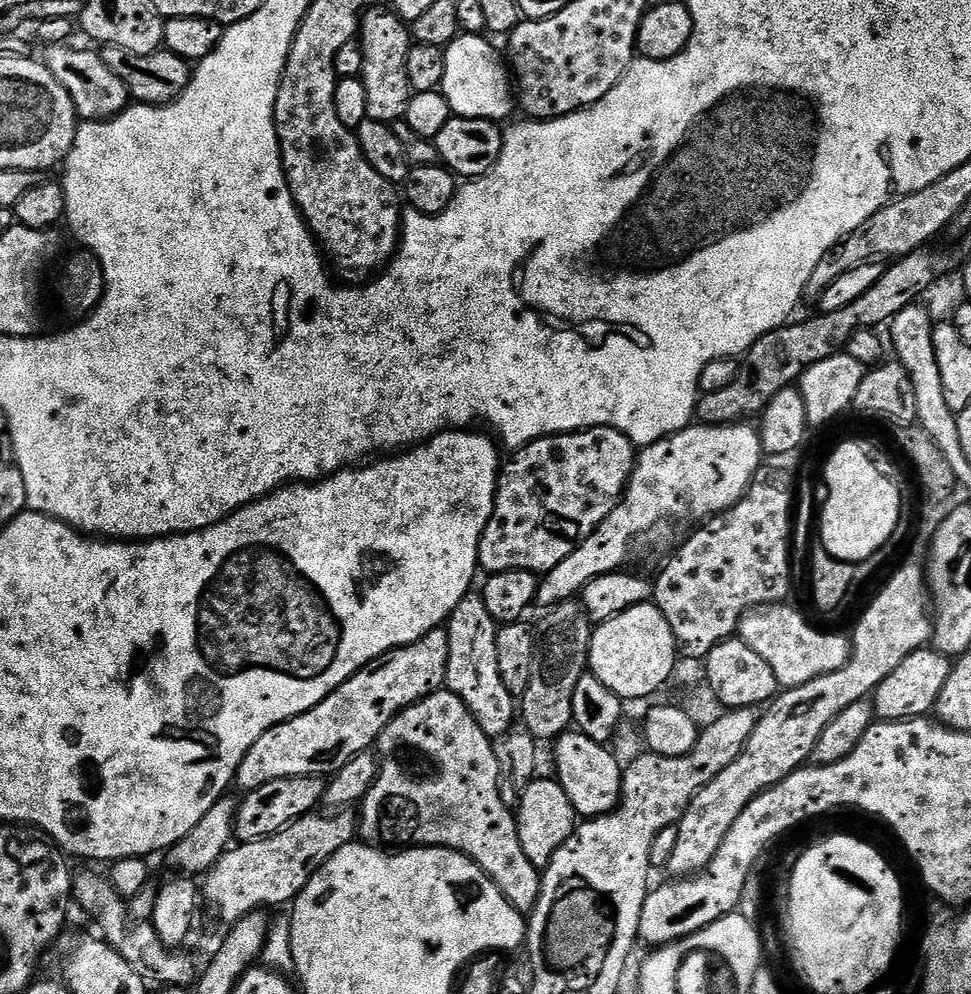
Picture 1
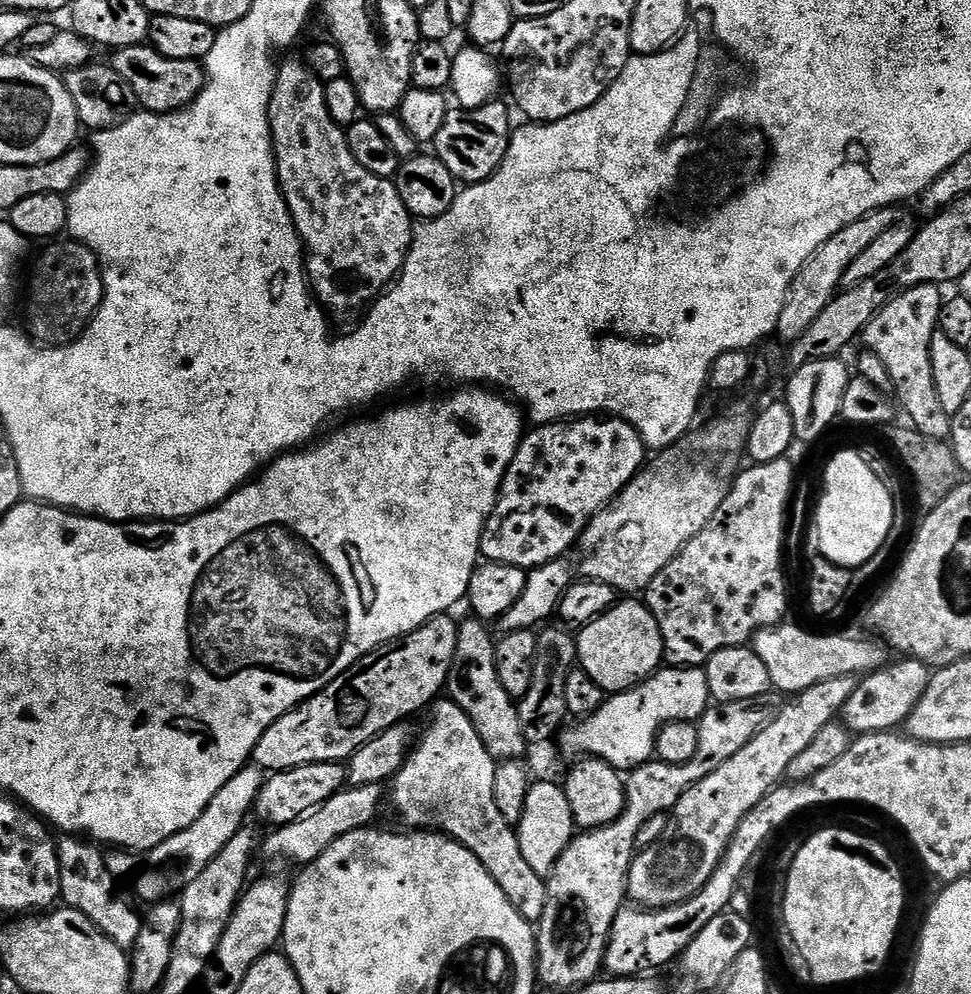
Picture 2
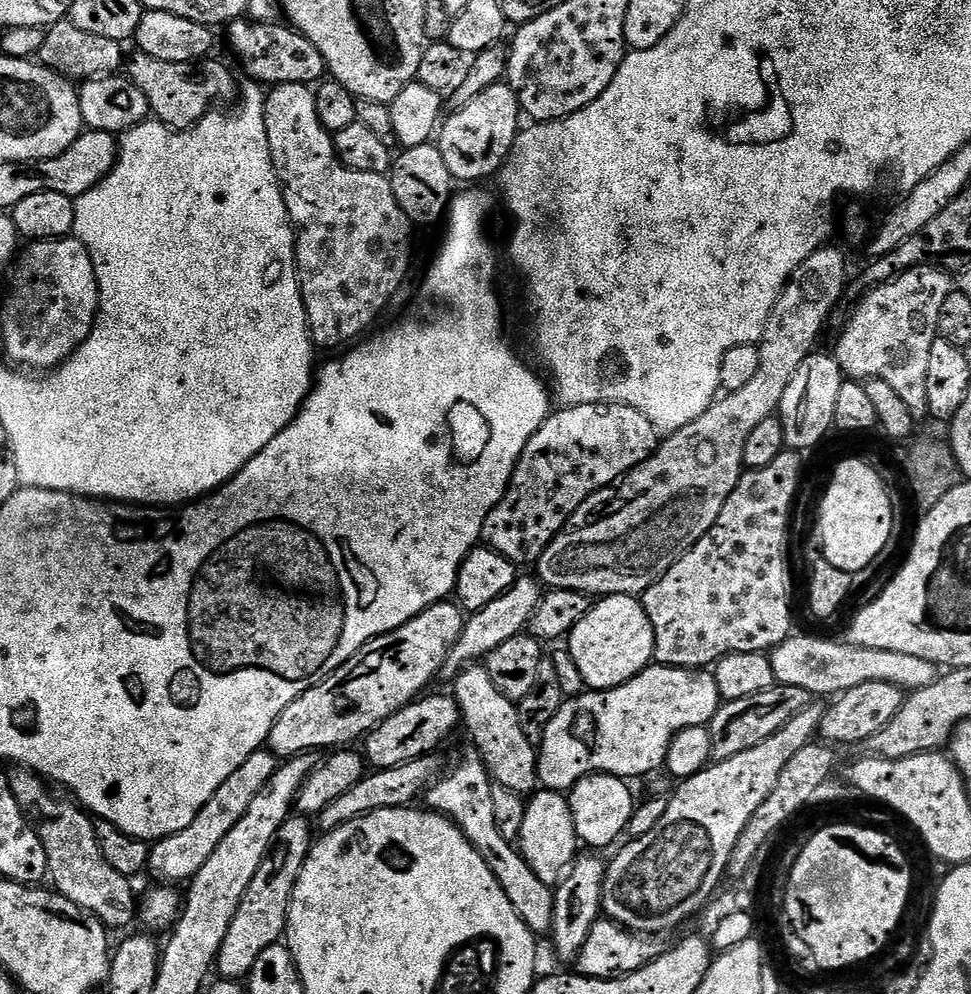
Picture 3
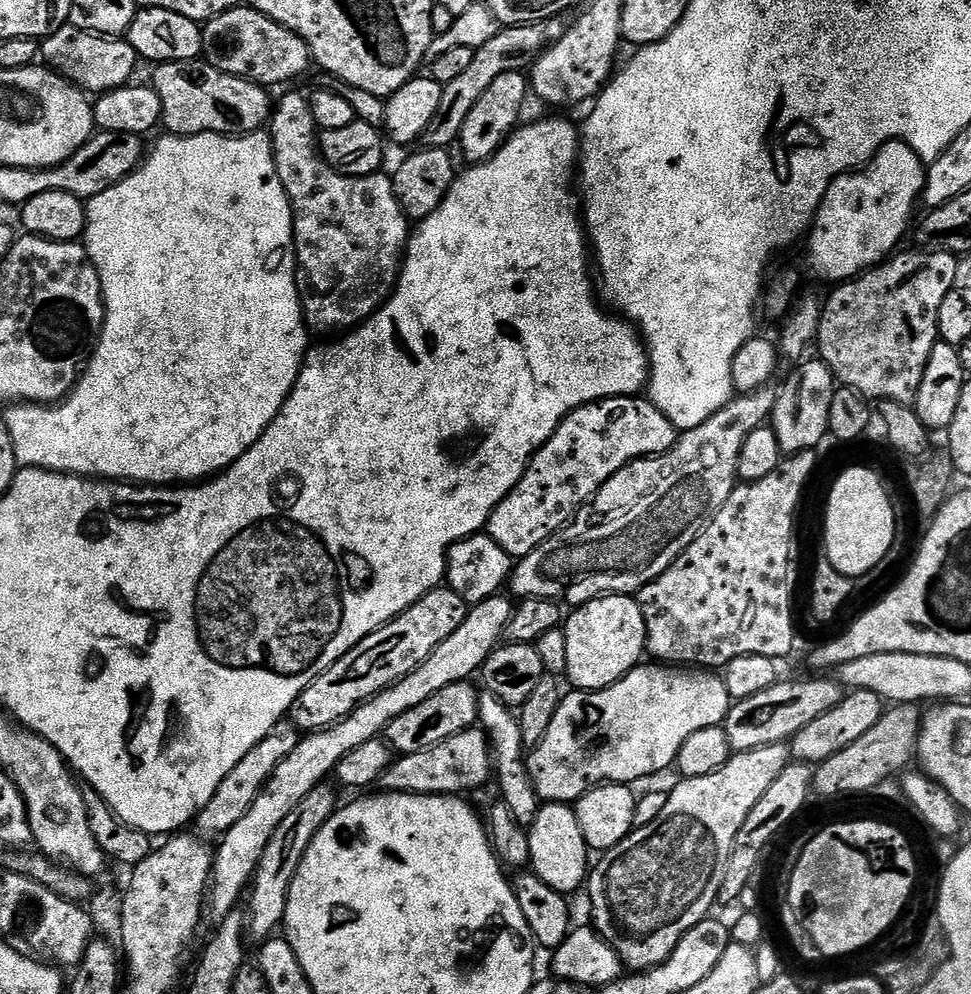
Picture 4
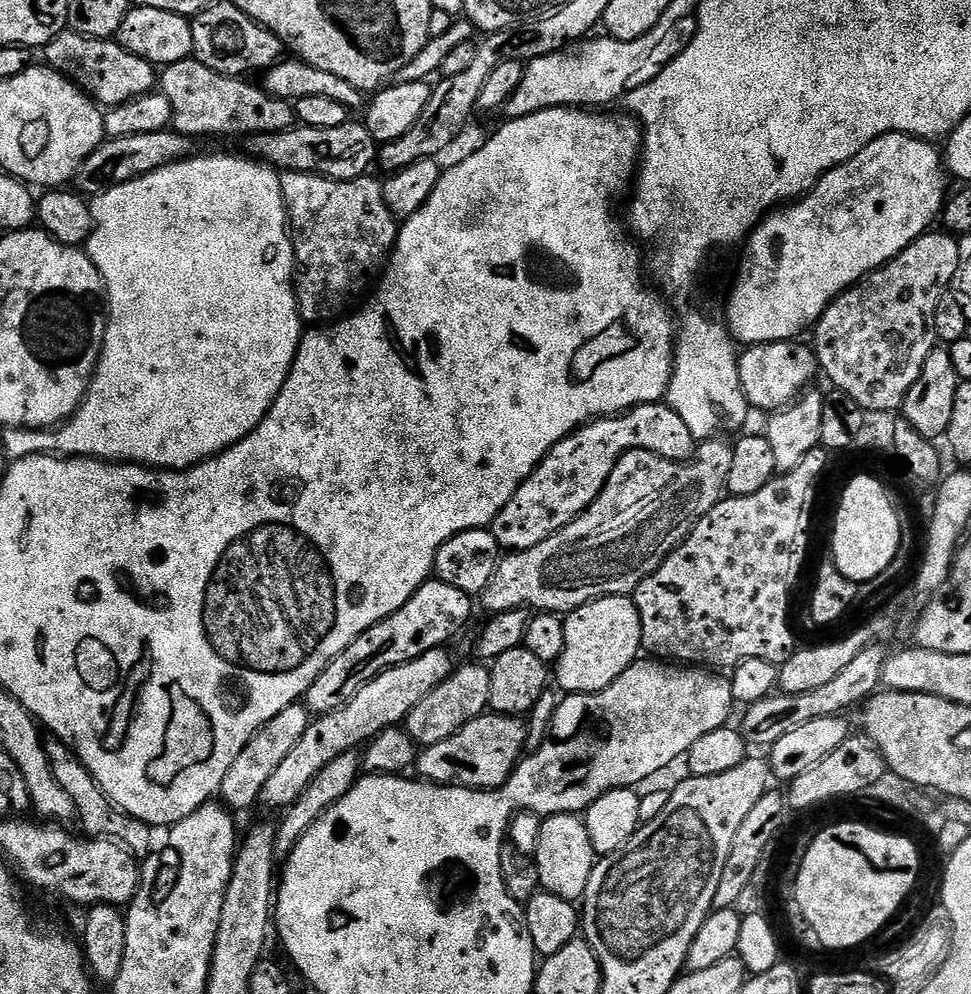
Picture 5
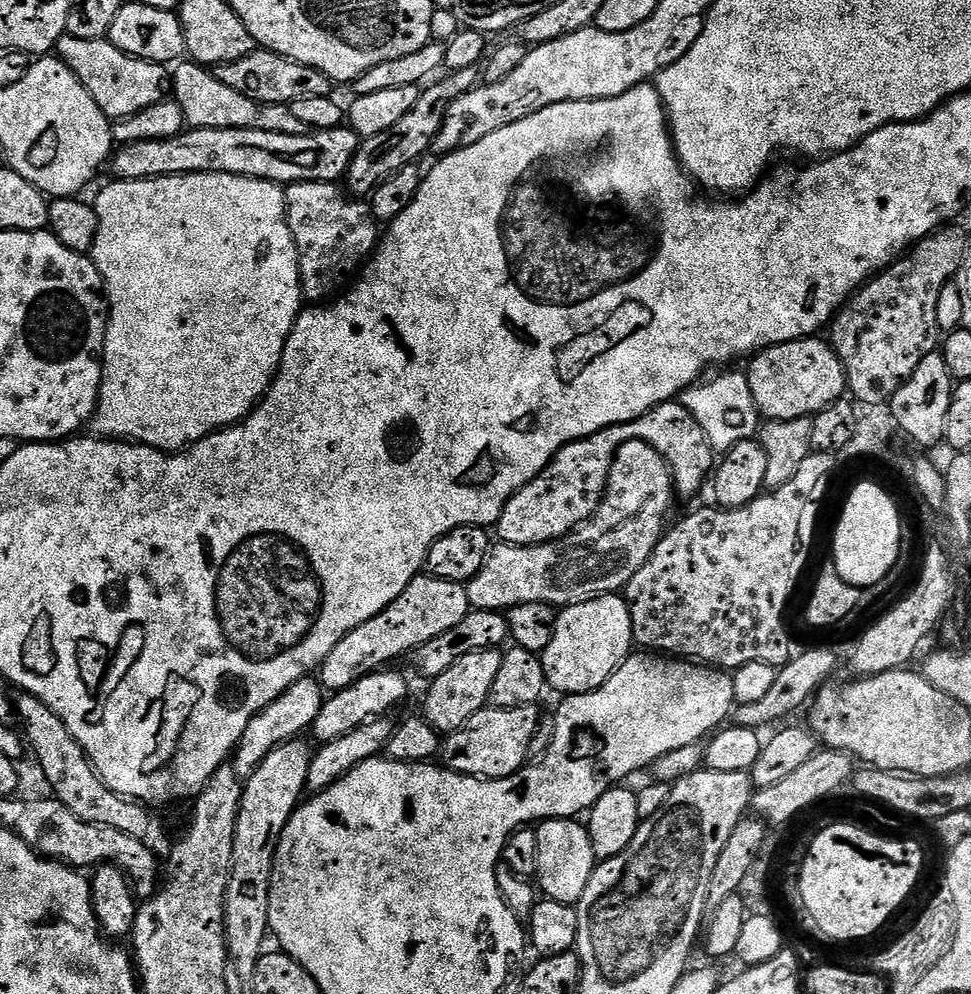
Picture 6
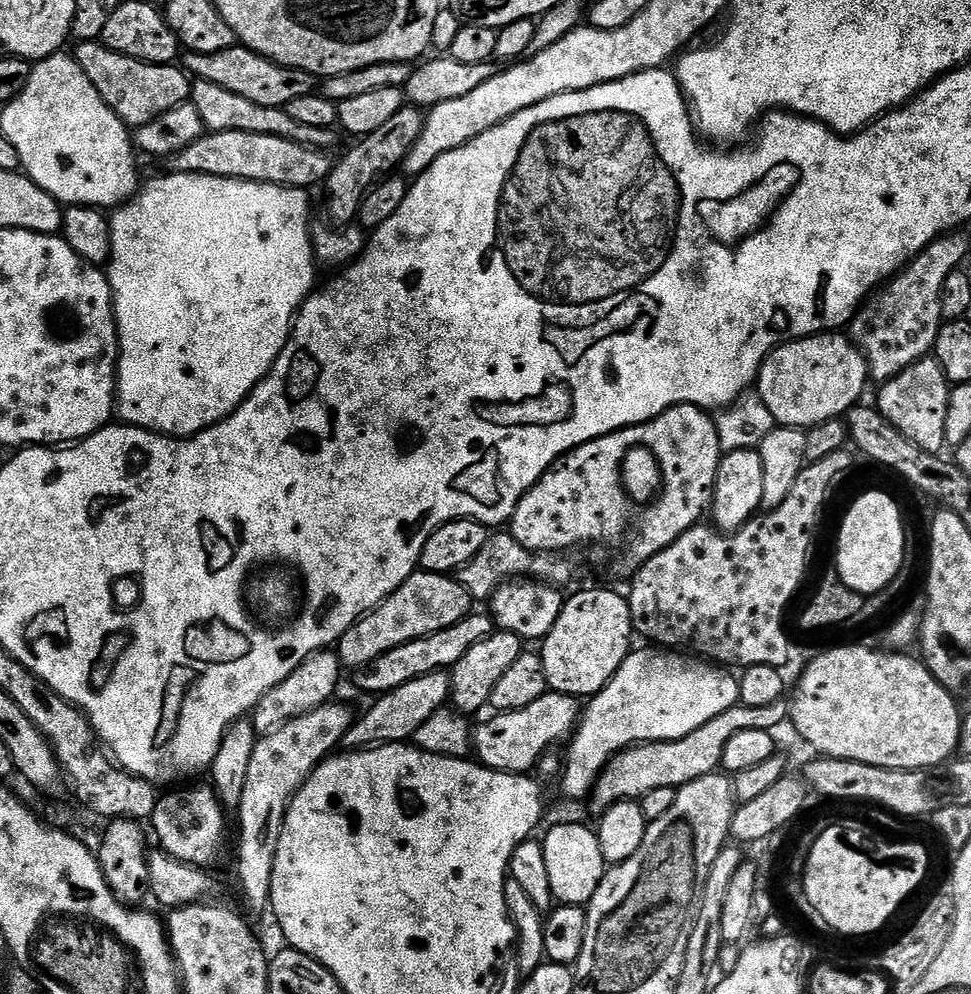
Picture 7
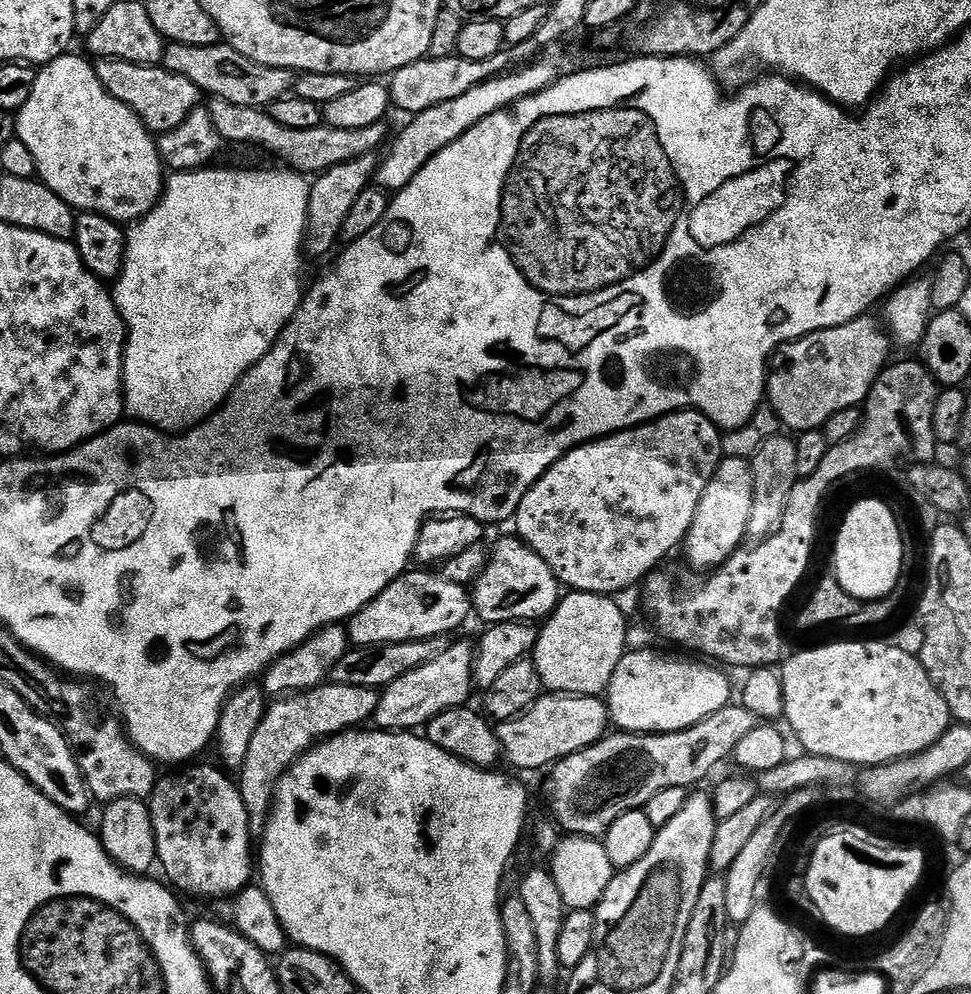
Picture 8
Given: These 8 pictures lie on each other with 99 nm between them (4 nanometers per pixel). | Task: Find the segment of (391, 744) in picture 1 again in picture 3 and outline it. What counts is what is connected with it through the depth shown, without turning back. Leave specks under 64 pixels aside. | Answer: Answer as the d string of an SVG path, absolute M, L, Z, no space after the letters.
M478 758L464 760L449 776L441 775L429 787L426 793L427 807L448 817L460 827L470 846L474 846L474 850L482 854L482 862L486 862L494 878L498 878L498 886L502 886L506 898L510 898L514 914L518 914L518 918L526 922L528 929L534 934L551 933L556 901L553 885L542 882L542 878L538 878L538 874L530 870L526 858L520 855L519 847L514 846L513 841L502 838L494 819L493 783L482 761Z

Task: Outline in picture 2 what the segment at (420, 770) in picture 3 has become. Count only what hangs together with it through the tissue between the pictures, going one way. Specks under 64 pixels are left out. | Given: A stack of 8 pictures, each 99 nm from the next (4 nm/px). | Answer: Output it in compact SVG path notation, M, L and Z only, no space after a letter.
M370 784L368 786L345 786L341 792L334 794L322 806L318 806L312 812L307 812L302 818L290 822L286 826L276 828L269 840L265 839L262 844L262 852L273 856L276 860L289 860L292 864L307 866L315 862L324 851L342 834L350 834L356 828L367 828L373 823L372 820L382 808L381 785Z

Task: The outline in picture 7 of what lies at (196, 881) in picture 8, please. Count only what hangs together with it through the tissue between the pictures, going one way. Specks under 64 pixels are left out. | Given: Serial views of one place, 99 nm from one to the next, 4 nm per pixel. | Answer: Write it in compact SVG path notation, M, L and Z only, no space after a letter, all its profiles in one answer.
M184 786L179 790L168 790L168 792L157 799L154 806L154 814L150 821L150 827L156 831L156 840L159 847L174 858L178 858L187 864L199 864L201 866L208 866L208 863L215 858L220 852L220 847L224 844L224 831L228 828L228 820L226 809L216 796L215 788L205 786L205 788L188 788L192 786Z

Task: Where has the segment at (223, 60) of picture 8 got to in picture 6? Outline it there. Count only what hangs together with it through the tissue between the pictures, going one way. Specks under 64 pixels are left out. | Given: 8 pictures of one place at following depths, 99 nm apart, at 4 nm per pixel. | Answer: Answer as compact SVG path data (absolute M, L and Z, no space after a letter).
M260 48L238 62L215 65L214 71L221 82L230 86L230 90L238 90L238 94L246 94L246 98L254 98L254 102L259 104L290 106L298 102L298 98L326 98L334 92L334 81L322 74L322 70L314 66L302 66L302 62L294 62L268 48Z

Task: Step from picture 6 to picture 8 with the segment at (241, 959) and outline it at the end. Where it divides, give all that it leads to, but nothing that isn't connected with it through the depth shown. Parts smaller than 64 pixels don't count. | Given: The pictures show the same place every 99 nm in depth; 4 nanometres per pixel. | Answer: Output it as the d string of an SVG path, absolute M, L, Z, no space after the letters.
M325 682L308 692L297 692L269 703L262 723L254 730L254 739L250 741L250 750L246 754L243 766L238 770L238 783L242 800L246 802L246 814L250 818L250 831L263 833L268 825L268 813L272 811L272 802L277 784L284 773L320 741L336 736L339 732L359 729L373 719L380 701L380 692L375 688L362 686L342 686Z

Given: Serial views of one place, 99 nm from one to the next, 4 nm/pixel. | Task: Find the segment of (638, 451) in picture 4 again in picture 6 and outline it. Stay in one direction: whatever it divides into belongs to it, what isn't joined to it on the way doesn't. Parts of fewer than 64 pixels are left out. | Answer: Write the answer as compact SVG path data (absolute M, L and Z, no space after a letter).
M680 402L660 404L630 424L616 424L613 428L604 428L601 432L587 436L585 440L575 440L573 444L567 444L566 447L560 449L539 476L535 476L530 483L508 499L508 505L504 507L504 512L494 525L494 531L500 535L497 537L505 544L518 546L545 544L551 540L560 540L587 520L592 519L600 506L600 501L604 499L604 491L608 489L608 475L612 469L612 459L615 458L616 451L631 440L641 440L651 444L652 449L667 462L672 473L675 491L679 495L680 492L684 496L698 495L700 487L704 483L705 487L713 475L714 453L702 426L698 426L694 414L690 414L690 410L686 410Z

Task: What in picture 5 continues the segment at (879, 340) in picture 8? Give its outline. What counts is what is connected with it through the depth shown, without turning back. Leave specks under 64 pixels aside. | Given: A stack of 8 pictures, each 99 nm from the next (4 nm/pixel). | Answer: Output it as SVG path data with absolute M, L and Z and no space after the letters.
M779 340L776 344L753 344L739 353L742 390L753 409L761 408L764 414L771 414L787 408L818 376L813 349L800 343L804 342Z

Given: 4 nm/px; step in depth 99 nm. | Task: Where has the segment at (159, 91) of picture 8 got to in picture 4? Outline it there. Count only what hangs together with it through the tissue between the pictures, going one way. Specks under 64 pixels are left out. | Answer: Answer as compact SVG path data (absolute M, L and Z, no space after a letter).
M69 24L43 39L41 57L53 72L88 94L103 94L125 87L135 77L132 75L138 65L134 46L130 46L127 39L96 36Z

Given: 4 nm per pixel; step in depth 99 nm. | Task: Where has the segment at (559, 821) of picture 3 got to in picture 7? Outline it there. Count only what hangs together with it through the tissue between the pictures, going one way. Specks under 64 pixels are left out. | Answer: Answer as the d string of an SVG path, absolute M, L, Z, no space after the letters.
M556 824L542 836L542 843L553 897L561 905L586 906L594 898L594 890L598 890L606 871L602 846L595 831L584 824Z

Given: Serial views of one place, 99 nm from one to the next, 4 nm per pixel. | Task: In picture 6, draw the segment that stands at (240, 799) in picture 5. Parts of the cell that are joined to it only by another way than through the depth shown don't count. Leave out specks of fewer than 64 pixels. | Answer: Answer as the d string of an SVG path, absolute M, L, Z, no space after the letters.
M305 678L291 684L277 700L270 702L270 706L266 706L253 718L250 726L246 726L234 753L237 774L242 778L252 776L256 767L278 745L307 733L318 718L325 699L326 692L319 679Z

